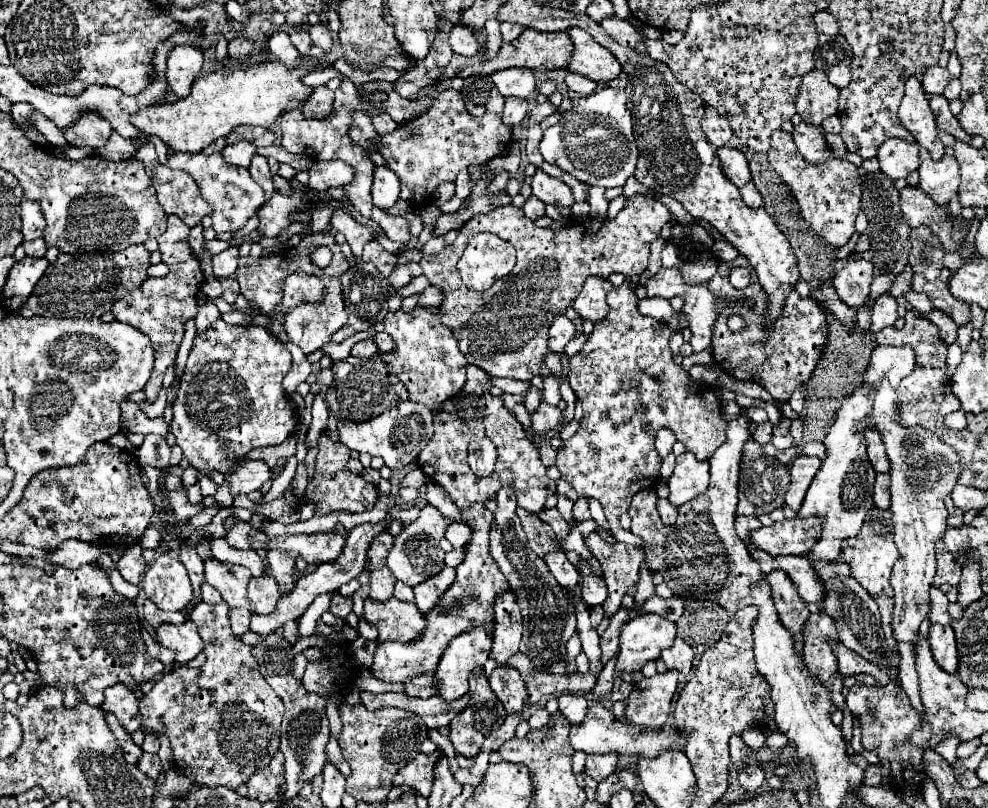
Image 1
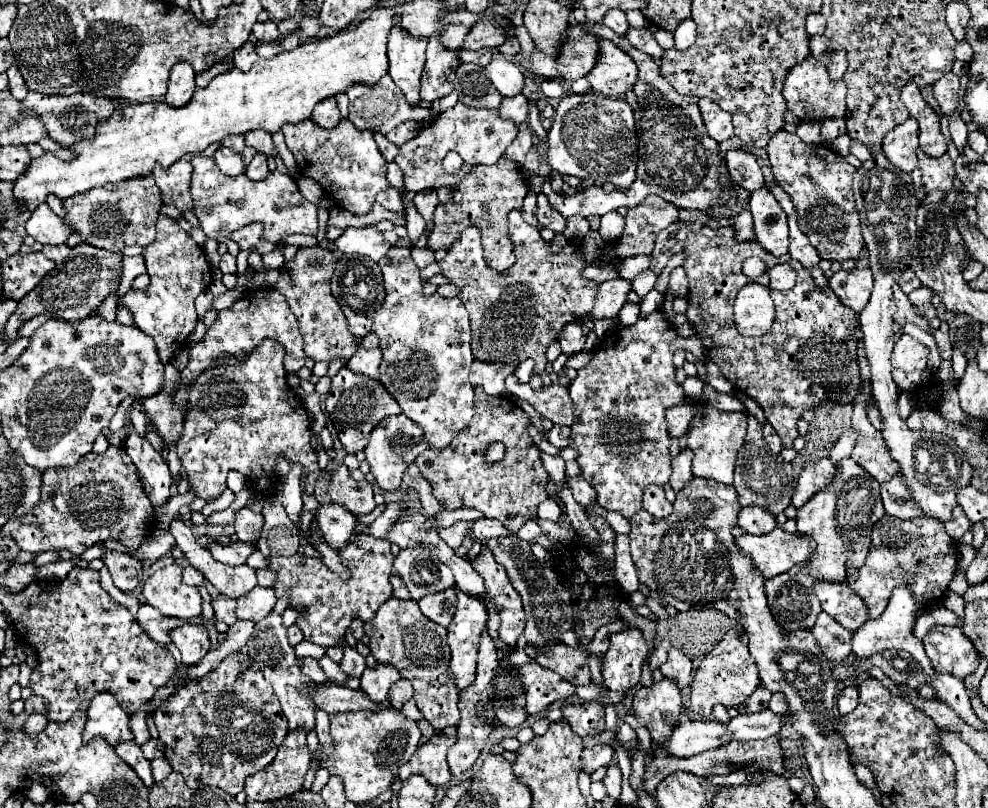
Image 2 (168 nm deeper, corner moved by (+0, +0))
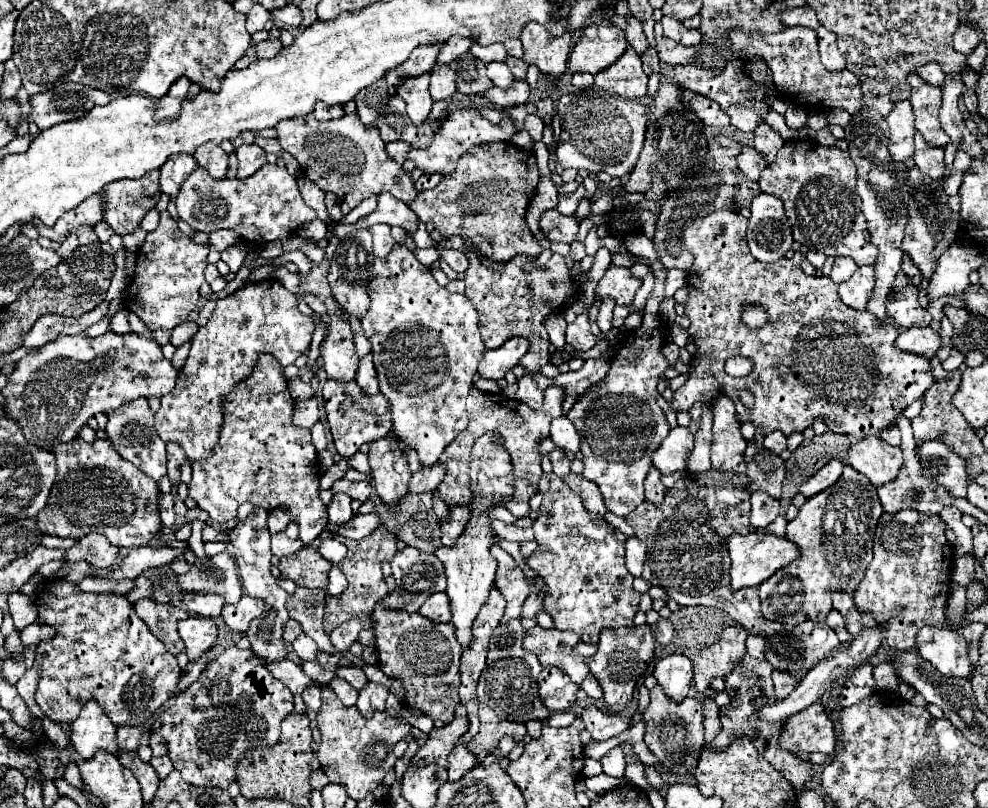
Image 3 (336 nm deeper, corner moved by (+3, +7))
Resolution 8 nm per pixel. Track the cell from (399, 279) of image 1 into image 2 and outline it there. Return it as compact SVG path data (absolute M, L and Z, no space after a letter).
M393 246L389 254L381 258L379 266L385 284L385 306L381 306L373 316L373 332L377 334L379 348L383 352L379 382L399 402L403 414L423 428L427 446L441 452L473 418L473 388L469 384L469 368L475 358L471 352L469 316L459 298L443 298L437 292L431 296L423 294L419 268L411 258L411 248Z

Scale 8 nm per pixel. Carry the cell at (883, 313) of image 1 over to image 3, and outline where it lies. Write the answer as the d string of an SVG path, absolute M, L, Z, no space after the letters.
M902 271L894 279L888 315L902 329L926 327L932 321L930 313L918 303L918 289L910 283L910 279Z

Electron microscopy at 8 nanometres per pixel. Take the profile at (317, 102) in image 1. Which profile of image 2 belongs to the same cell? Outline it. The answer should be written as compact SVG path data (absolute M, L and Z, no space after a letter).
M327 98L325 102L319 102L311 114L311 120L317 122L321 128L335 128L341 120L339 116L339 108L337 108L337 100L335 98Z

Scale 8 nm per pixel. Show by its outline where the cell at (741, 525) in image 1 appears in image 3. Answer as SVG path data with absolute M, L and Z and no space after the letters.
M752 493L752 511L750 511L750 525L754 529L766 529L780 511L778 499L770 499L764 493Z

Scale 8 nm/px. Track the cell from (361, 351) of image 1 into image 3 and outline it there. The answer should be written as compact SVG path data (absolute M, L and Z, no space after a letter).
M370 353L360 359L356 383L360 385L360 389L362 389L366 395L376 395L376 393L378 393L378 377L376 377L376 369L374 369L374 365L372 365L372 355L370 355Z

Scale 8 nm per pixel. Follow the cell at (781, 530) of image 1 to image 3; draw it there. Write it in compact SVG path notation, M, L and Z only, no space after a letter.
M750 531L748 535L736 535L736 533L730 535L728 551L730 551L730 559L732 559L732 567L730 567L732 589L760 585L770 575L774 575L780 567L786 567L790 561L798 559L798 547L794 547L794 543L790 543L790 539L762 533L762 531Z

